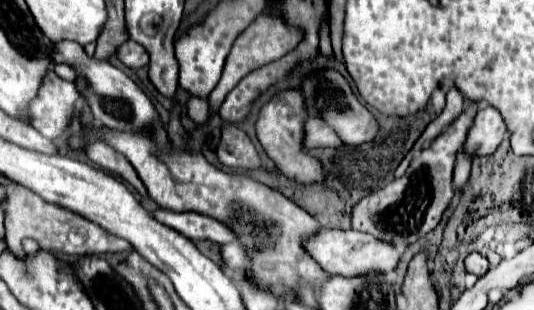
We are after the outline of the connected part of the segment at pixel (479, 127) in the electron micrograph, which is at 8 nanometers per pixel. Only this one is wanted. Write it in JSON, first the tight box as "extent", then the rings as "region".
{"extent":[460,106,506,158],"region":[[[480,106],[460,152],[472,158],[490,156],[496,152],[496,148],[504,140],[504,134],[506,134],[506,124],[500,112],[492,106]]]}

